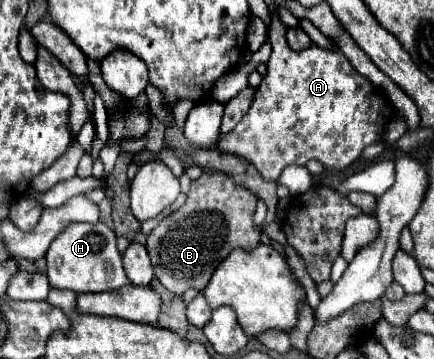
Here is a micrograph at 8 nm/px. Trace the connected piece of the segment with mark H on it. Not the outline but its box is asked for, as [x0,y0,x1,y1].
[47,223,129,293]

